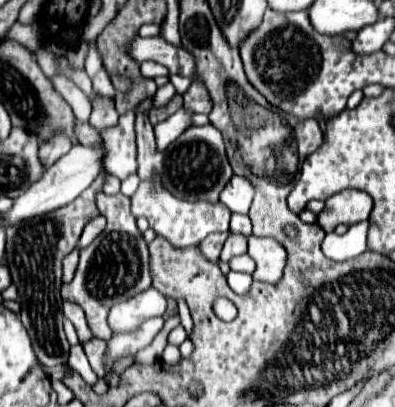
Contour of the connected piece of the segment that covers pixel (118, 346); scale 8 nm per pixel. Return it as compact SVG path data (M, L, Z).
M154 317L148 319L146 323L142 323L142 329L138 329L138 333L118 333L108 341L106 353L104 353L104 371L112 371L114 363L122 357L134 355L140 349L148 347L152 343L152 339L160 333L160 329L164 327L164 319L162 317Z

